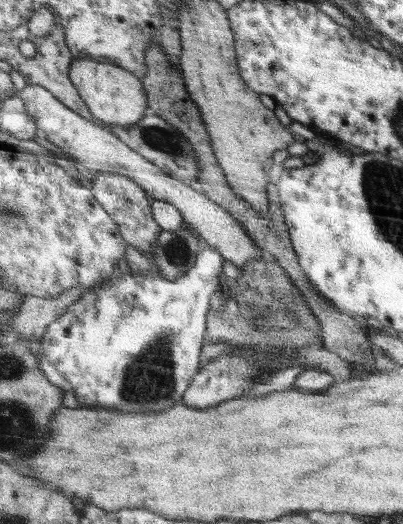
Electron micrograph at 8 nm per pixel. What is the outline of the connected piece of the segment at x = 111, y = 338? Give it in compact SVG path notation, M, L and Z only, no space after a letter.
M207 247L202 250L195 259L195 265L191 270L188 270L182 277L167 280L162 276L153 274L130 274L125 273L113 277L107 285L101 288L100 285L89 288L85 293L81 294L81 298L76 300L54 323L51 323L46 328L41 339L43 357L54 366L62 377L72 385L74 389L74 397L82 407L98 408L104 407L109 409L118 409L124 413L148 413L148 411L162 411L162 409L170 409L174 403L178 403L183 398L185 392L189 389L192 379L199 374L200 352L203 346L203 338L207 333L207 318L210 313L210 295L217 290L220 273L222 273L222 263L224 258L213 247Z

